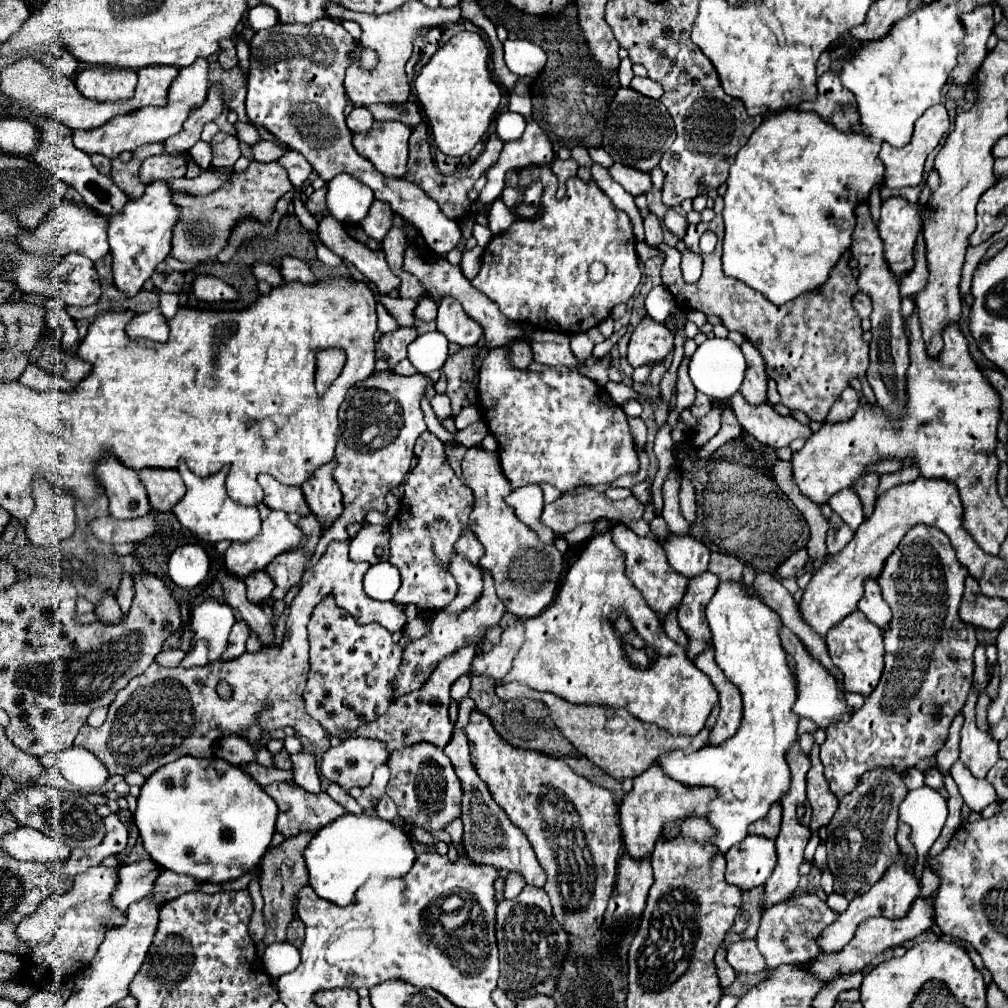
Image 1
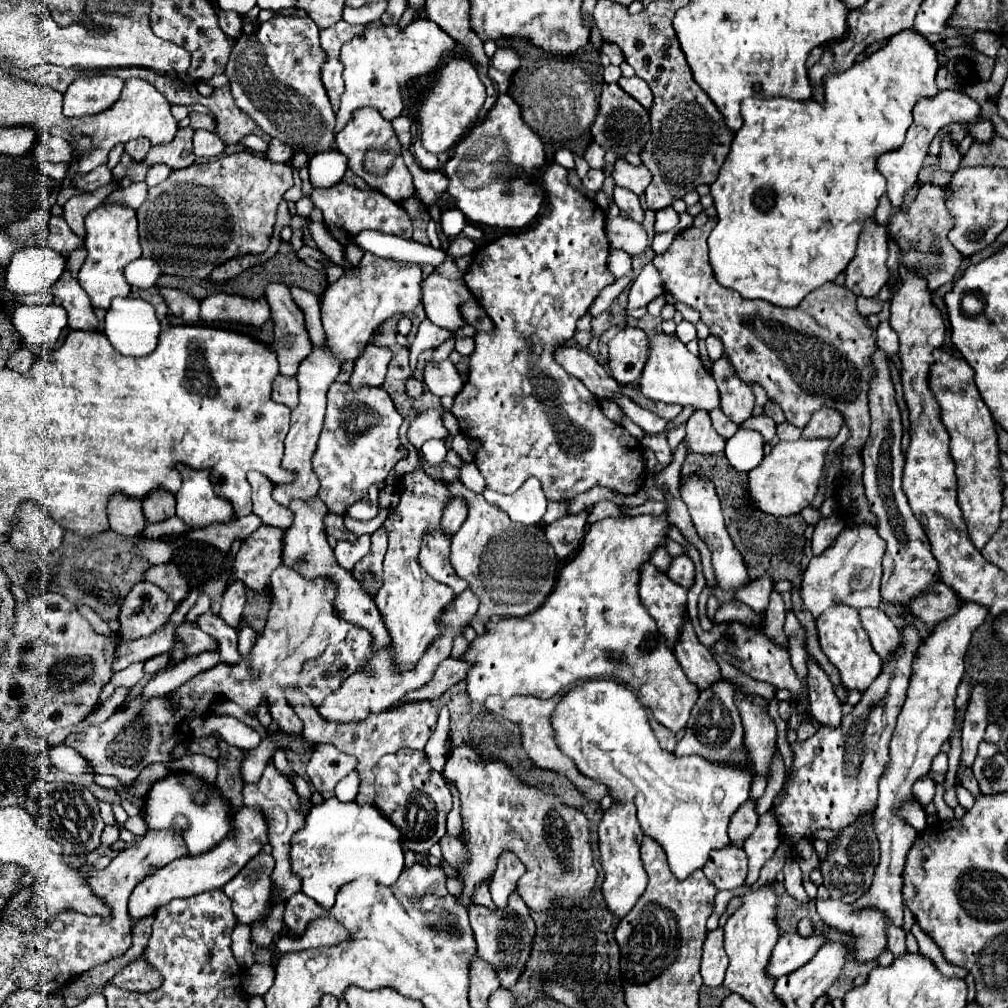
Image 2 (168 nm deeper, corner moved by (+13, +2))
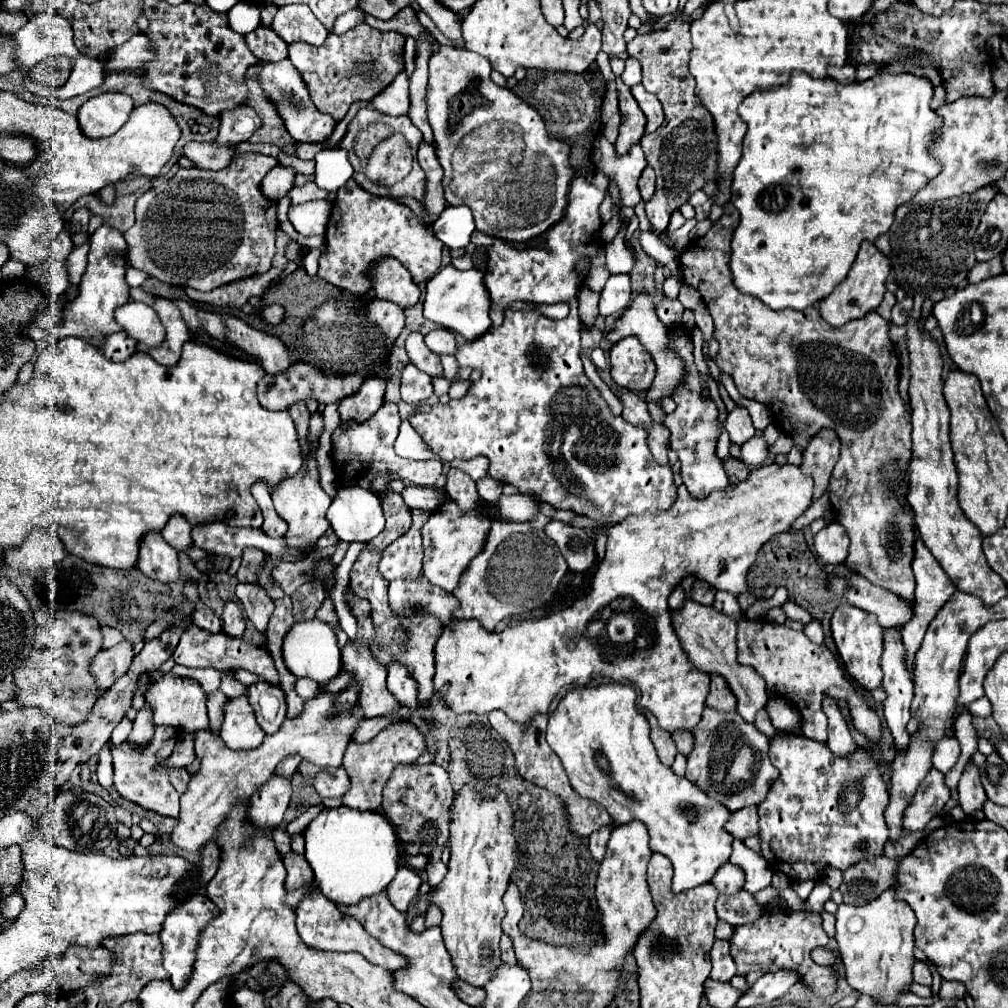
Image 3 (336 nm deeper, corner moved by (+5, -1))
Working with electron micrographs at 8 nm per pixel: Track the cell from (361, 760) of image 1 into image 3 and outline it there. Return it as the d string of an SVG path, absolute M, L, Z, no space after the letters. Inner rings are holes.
M343 767L339 769L323 769L313 779L315 791L325 797L343 797L349 791L349 777Z

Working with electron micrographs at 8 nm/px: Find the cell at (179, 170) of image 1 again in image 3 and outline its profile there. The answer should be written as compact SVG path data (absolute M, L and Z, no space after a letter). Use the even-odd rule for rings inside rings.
M191 141L185 145L187 159L195 161L201 169L225 169L235 157L235 145L211 145L201 141Z

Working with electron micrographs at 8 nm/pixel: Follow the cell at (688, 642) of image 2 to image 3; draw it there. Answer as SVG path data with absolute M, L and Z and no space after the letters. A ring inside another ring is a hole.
M711 675L711 691L707 697L707 707L717 711L735 711L737 699L733 697L731 689L725 681L721 681L719 675Z

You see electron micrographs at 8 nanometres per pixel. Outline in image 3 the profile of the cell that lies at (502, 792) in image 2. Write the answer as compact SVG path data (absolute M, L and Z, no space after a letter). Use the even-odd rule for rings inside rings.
M463 787L455 797L451 817L449 871L433 891L421 893L409 903L405 923L411 927L417 915L425 913L429 905L437 905L443 913L443 941L453 957L457 977L481 987L501 963L499 939L503 935L501 922L506 914L502 899L521 853L517 853L513 835L513 809L503 793L497 793L493 799L481 799L471 789Z

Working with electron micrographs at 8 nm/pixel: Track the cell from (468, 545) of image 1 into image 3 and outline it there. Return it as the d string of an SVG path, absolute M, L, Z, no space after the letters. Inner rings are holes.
M449 469L447 473L447 487L445 487L447 495L463 509L463 511L471 511L477 507L477 501L479 501L479 493L477 493L477 487L475 487L475 481L459 471L459 469Z

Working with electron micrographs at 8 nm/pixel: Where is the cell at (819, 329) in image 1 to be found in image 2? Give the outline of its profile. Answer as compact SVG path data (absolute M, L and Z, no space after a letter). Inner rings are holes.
M709 218L709 222L701 228L687 228L679 232L673 240L673 244L663 252L653 258L653 266L657 268L663 286L671 292L671 296L677 302L683 302L691 308L695 308L701 314L701 322L711 330L711 334L719 336L725 346L725 354L731 360L737 376L745 382L759 382L765 390L771 402L777 402L785 416L787 422L793 426L803 428L811 414L823 406L833 406L841 412L843 420L851 428L851 438L843 444L843 478L837 482L837 494L835 500L839 504L839 510L843 514L857 514L855 522L849 524L861 524L861 522L871 522L877 524L877 518L869 512L865 494L863 494L863 482L861 482L861 472L863 472L863 462L861 462L861 448L869 436L869 408L867 408L867 382L871 376L871 354L875 350L875 334L869 330L865 324L865 316L861 316L855 310L855 294L839 286L835 282L827 282L815 292L811 292L799 306L795 308L781 308L781 306L771 306L761 300L747 300L741 298L741 294L733 290L725 290L725 286L719 286L719 282L713 278L713 270L709 266L707 258L707 236L711 234L713 226L717 224L717 218Z

